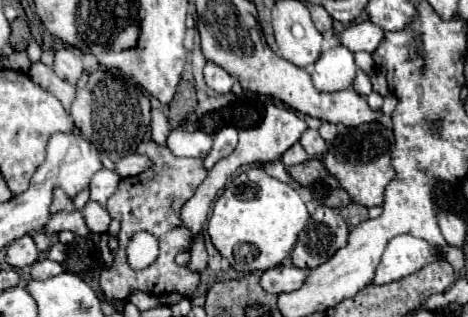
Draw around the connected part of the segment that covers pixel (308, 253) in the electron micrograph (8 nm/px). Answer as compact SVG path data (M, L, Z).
M317 207L305 227L305 237L299 237L291 259L301 269L311 269L325 263L339 247L347 243L347 223L333 207Z

